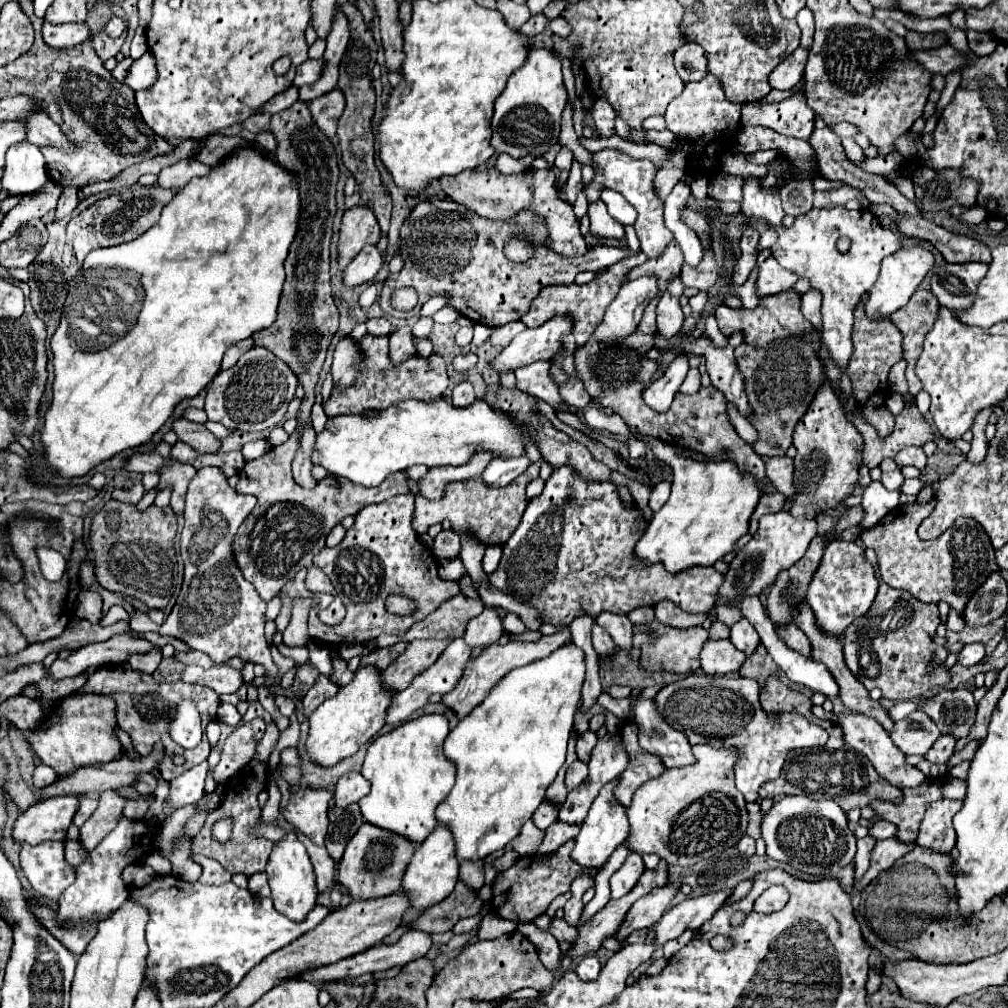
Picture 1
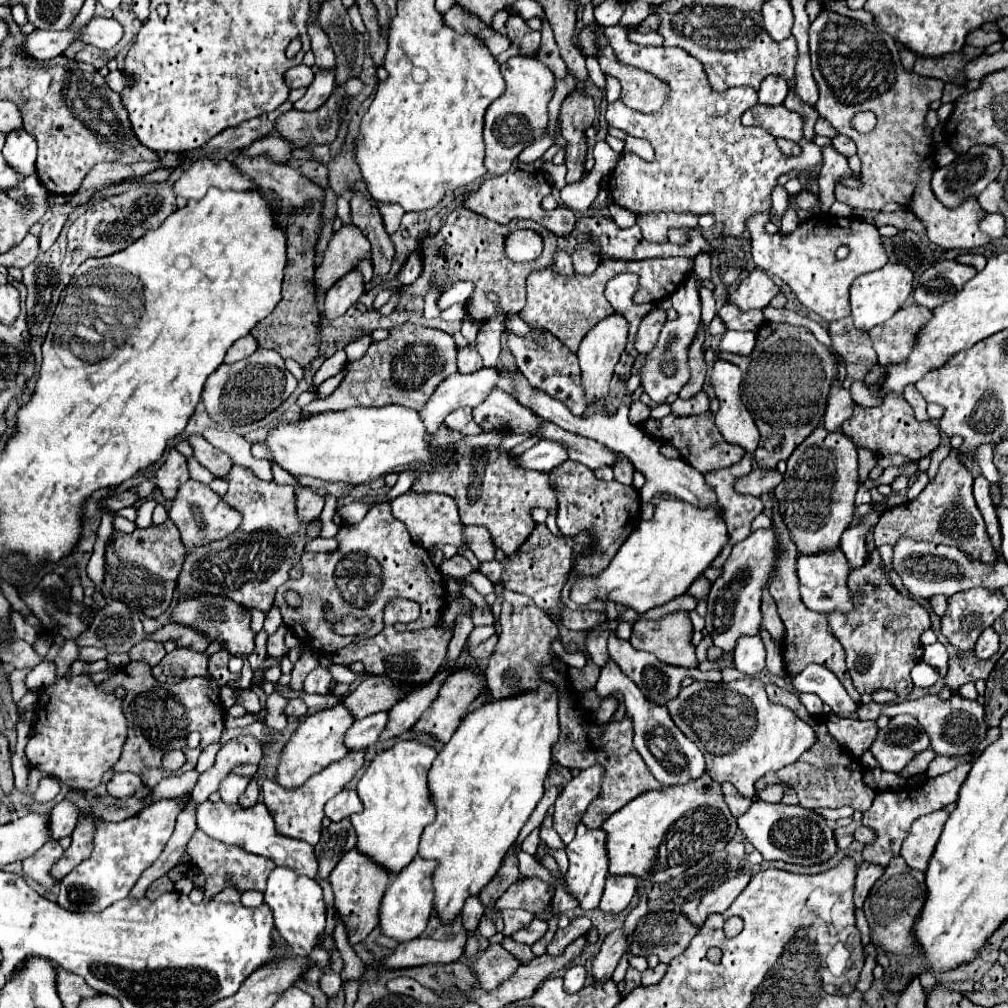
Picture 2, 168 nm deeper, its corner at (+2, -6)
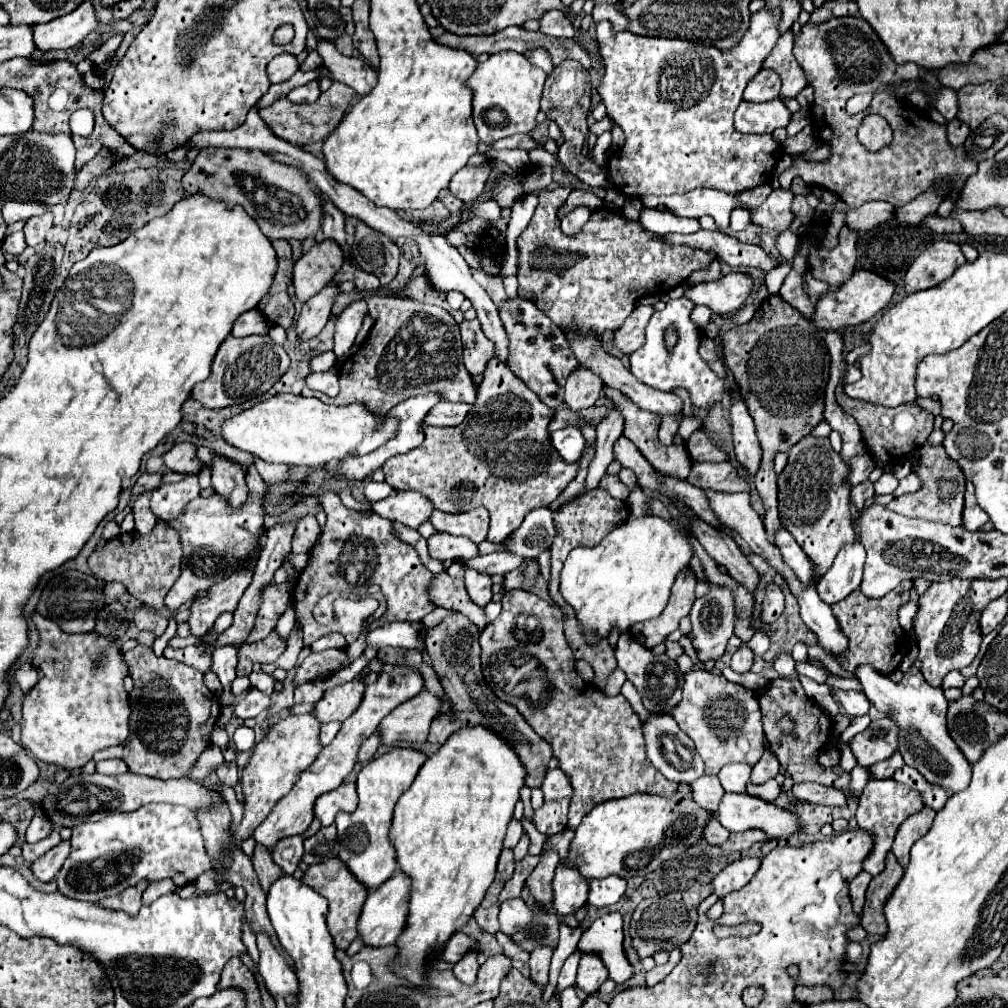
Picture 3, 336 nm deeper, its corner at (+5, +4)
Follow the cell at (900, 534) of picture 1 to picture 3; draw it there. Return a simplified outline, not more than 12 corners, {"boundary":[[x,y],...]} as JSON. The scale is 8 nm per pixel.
{"boundary":[[942,445],[920,447],[922,489],[888,503],[962,527],[966,477]]}

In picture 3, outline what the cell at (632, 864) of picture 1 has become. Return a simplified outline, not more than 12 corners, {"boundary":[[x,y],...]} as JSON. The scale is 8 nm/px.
{"boundary":[[622,877],[590,881],[588,903],[602,909],[626,891]]}

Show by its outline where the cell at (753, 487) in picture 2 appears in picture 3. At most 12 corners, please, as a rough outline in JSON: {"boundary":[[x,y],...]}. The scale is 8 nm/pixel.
{"boundary":[[694,463],[688,481],[700,489],[750,491],[738,467]]}

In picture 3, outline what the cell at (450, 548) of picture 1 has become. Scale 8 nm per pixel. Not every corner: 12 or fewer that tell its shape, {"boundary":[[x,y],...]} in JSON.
{"boundary":[[490,553],[464,561],[480,573],[506,573],[518,569],[522,557]]}

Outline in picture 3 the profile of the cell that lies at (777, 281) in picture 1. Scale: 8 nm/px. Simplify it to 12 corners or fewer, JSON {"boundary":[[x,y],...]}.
{"boundary":[[732,271],[684,295],[724,315],[746,303],[754,279]]}

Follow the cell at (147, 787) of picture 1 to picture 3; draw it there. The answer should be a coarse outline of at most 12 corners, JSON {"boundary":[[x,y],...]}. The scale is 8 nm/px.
{"boundary":[[122,759],[96,763],[96,771],[104,775],[120,775],[128,771]]}

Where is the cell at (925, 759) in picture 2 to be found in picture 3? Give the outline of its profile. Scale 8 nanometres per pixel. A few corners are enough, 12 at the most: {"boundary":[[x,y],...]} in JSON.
{"boundary":[[900,753],[870,767],[876,779],[892,777],[904,765]]}

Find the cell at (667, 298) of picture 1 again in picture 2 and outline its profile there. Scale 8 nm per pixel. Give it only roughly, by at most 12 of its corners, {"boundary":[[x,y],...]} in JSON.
{"boundary":[[661,307],[643,317],[635,337],[637,353],[655,347],[667,315]]}

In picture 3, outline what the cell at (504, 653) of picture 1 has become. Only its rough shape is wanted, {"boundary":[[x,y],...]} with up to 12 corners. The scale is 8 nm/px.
{"boundary":[[428,689],[378,725],[382,743],[426,741],[442,699]]}

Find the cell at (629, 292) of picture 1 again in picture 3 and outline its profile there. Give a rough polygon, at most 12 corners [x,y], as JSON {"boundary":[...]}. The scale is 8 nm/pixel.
{"boundary":[[580,363],[566,381],[568,407],[596,403],[604,383]]}

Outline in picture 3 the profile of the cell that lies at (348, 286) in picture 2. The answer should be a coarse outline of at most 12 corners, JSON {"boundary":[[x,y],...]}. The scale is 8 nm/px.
{"boundary":[[340,283],[304,303],[296,333],[316,337],[332,315]]}

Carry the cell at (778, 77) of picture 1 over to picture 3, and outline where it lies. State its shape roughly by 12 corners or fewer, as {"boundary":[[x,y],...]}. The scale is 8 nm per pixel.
{"boundary":[[762,69],[744,89],[744,99],[762,103],[778,99],[780,77]]}

